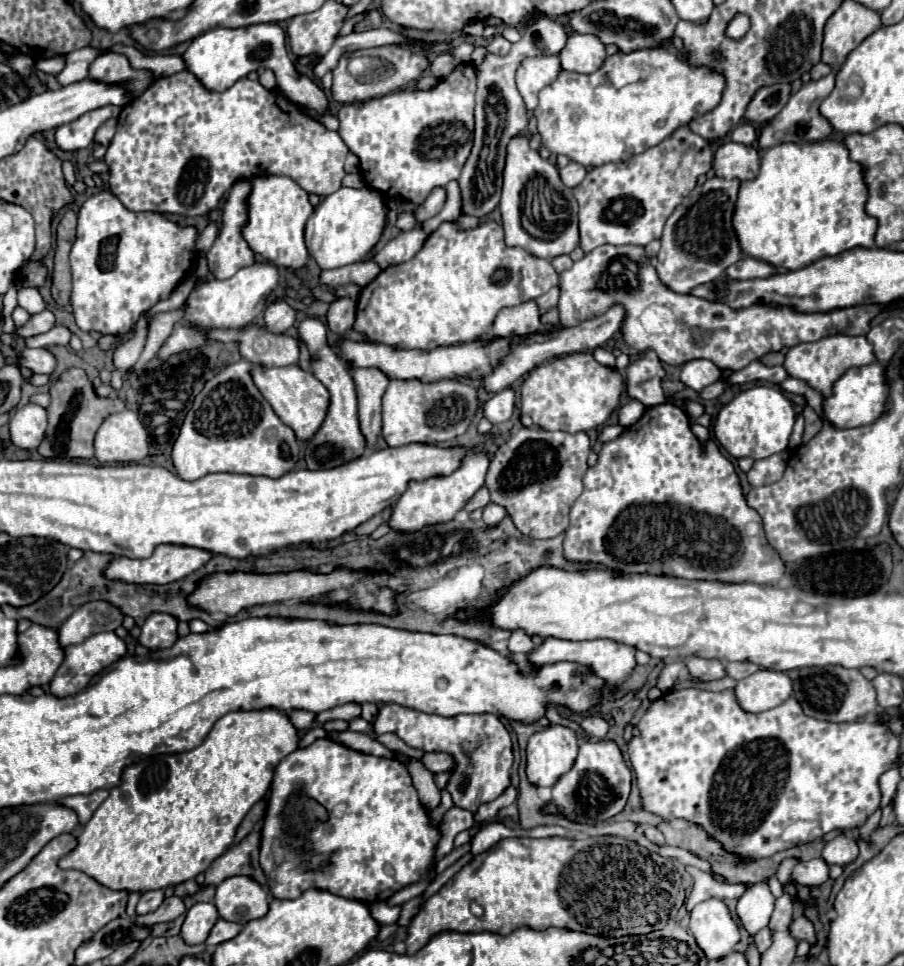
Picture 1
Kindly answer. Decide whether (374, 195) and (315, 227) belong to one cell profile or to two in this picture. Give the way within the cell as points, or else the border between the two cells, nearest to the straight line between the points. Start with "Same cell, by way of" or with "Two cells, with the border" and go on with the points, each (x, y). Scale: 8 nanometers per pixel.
Same cell, by way of (351, 199), (318, 225)

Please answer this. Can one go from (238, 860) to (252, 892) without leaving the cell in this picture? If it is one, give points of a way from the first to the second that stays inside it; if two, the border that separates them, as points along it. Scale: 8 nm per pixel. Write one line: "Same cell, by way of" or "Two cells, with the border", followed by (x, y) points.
Two cells, with the border (216, 887), (226, 878), (239, 875), (250, 876), (250, 878), (254, 878), (262, 886), (267, 887)

